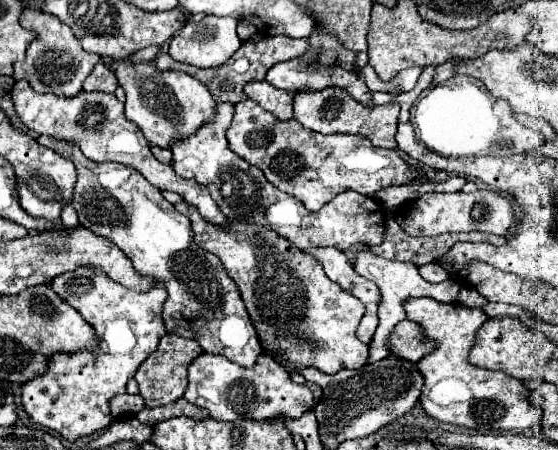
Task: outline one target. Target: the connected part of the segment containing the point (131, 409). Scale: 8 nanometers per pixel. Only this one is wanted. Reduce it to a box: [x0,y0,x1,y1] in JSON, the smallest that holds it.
[109,394,145,420]

